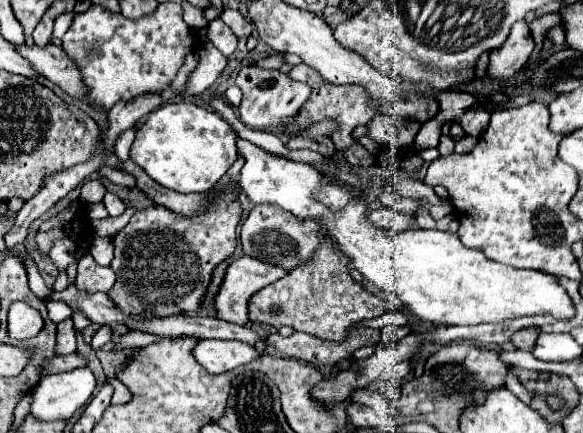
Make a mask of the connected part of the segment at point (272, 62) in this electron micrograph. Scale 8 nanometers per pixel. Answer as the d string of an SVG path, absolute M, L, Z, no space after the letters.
M275 54L258 61L255 63L255 66L271 70L278 70L283 64L283 54Z

